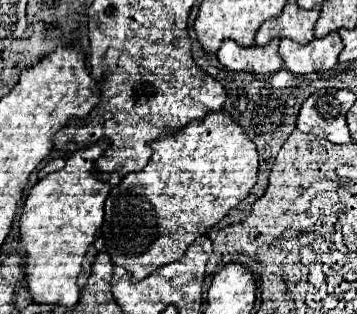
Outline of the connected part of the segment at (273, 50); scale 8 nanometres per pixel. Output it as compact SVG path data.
M227 39L219 47L217 57L227 69L255 69L255 73L269 75L283 67L277 47L279 47L279 39L271 39L263 47L257 47L257 45L241 47L235 41Z

